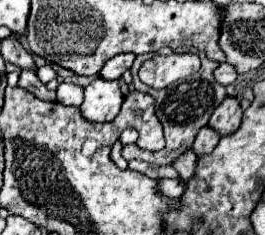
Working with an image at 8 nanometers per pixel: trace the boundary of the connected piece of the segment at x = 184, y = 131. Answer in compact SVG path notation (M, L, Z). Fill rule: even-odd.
M187 48L186 50L200 56L202 66L200 66L200 70L198 70L194 76L190 76L190 78L186 78L186 82L182 82L182 88L164 88L164 90L154 90L154 88L150 88L150 86L142 84L142 82L140 82L140 78L138 78L138 68L140 68L146 60L152 58L152 53L136 56L134 66L132 66L134 88L136 88L138 92L146 92L146 94L150 94L150 96L156 100L156 104L154 104L154 106L156 106L156 116L158 116L158 120L162 122L166 146L164 146L160 152L148 152L148 150L138 148L136 144L128 144L128 146L124 146L124 148L122 148L122 156L124 156L128 162L130 162L130 160L144 160L144 162L150 162L150 164L156 164L156 166L172 164L180 154L184 154L186 150L190 150L190 148L192 148L192 144L194 144L194 138L196 138L198 130L200 130L202 126L206 126L206 124L208 124L208 120L210 120L210 116L212 116L214 108L216 108L216 106L226 98L226 88L224 88L222 84L218 84L218 82L214 80L214 76L212 76L212 72L214 72L214 68L216 68L218 64L216 64L216 62L212 62L212 60L208 60L208 58L206 58L206 54L200 52L196 48Z

